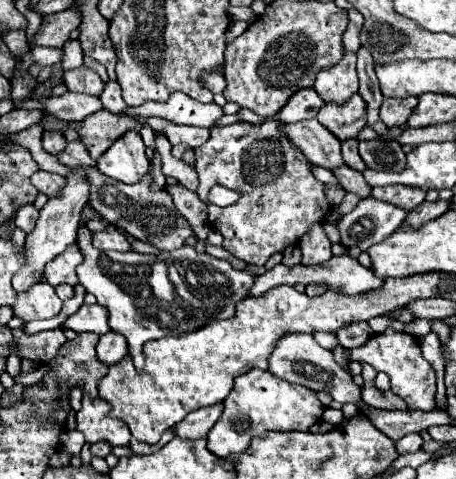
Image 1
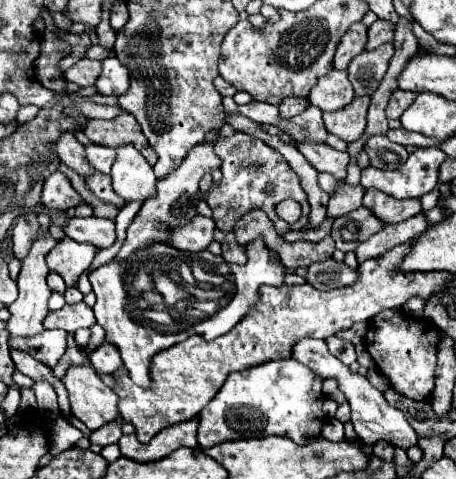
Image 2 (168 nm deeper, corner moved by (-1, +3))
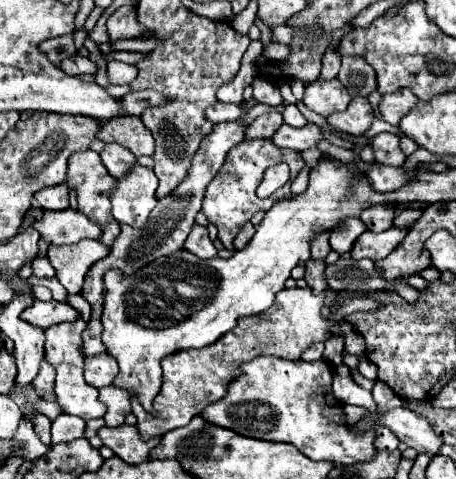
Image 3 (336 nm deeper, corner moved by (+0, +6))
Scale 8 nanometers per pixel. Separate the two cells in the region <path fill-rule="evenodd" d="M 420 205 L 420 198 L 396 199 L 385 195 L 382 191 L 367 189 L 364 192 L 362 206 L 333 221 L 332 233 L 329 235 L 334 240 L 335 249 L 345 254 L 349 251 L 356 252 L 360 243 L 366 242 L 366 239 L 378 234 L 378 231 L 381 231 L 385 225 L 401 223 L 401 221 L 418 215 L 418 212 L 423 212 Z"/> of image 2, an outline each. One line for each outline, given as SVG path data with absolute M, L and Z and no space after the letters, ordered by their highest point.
M371 189L365 190L362 200L362 206L382 220L384 225L401 223L418 215L418 212L423 212L420 205L420 198L396 199Z
M360 206L342 217L333 221L331 238L334 240L335 249L344 252L356 252L360 243L378 234L385 225L377 216L372 215L366 207Z

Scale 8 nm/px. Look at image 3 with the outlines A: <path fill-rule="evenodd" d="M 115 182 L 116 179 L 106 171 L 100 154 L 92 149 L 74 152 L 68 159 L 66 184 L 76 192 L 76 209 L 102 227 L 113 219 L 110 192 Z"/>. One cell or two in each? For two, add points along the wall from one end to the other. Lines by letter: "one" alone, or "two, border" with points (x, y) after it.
A: one

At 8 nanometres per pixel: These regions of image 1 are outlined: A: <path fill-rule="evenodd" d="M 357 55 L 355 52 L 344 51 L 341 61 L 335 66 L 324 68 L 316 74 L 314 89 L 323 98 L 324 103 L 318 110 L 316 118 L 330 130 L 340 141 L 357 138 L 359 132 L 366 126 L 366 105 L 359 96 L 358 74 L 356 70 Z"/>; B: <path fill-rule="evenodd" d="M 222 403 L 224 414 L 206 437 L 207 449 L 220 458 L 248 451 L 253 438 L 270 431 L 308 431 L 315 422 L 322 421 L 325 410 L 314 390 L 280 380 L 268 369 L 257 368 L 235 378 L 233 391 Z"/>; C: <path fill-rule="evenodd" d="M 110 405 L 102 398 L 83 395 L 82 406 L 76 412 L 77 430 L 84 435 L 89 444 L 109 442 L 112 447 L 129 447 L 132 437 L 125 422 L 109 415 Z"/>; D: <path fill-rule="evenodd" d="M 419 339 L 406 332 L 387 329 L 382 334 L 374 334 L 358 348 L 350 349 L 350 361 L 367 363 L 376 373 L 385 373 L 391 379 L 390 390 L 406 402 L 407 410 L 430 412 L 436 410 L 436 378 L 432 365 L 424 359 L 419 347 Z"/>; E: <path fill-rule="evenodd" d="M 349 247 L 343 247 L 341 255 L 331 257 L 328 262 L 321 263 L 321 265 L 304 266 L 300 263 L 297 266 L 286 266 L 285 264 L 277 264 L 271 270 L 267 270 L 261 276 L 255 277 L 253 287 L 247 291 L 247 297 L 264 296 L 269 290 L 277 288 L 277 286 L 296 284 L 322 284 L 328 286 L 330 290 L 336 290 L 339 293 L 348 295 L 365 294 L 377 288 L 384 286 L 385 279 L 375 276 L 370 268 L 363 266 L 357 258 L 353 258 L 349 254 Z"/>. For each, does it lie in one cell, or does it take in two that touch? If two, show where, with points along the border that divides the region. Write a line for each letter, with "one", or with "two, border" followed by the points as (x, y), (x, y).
A: two, border (357, 93), (355, 92), (340, 104), (334, 101), (324, 102)
B: one
C: one
D: one
E: one

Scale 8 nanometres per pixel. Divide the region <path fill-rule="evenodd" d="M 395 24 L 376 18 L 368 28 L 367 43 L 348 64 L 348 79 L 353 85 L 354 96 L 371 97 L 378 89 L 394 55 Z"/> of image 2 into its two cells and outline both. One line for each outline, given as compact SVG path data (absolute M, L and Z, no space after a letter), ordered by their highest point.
M376 18L375 23L368 28L365 50L372 51L381 47L383 43L393 42L395 24L390 20Z
M386 42L372 51L362 50L351 59L347 72L355 97L371 97L376 92L388 70L392 55L393 42Z

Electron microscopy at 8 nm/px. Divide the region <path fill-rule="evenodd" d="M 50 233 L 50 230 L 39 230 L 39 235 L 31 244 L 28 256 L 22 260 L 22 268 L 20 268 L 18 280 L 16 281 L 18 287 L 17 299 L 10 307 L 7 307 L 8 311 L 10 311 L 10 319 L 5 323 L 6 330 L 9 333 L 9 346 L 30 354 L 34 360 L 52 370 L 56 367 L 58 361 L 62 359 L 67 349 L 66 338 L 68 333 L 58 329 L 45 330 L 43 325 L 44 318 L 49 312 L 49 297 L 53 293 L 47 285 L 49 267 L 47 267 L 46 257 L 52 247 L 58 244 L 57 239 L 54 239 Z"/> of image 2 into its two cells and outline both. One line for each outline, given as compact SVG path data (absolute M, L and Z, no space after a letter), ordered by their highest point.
M39 230L34 243L31 244L28 256L22 260L22 268L16 281L18 287L18 295L16 301L10 305L10 319L6 321L6 330L11 337L30 338L38 335L41 331L45 331L43 325L44 318L48 315L48 301L52 296L52 290L47 285L47 276L49 275L49 267L47 267L46 257L49 255L52 247L57 246L58 241L50 234L50 230Z
M45 330L30 338L9 336L9 346L30 354L34 360L54 369L66 351L68 333L63 330Z

